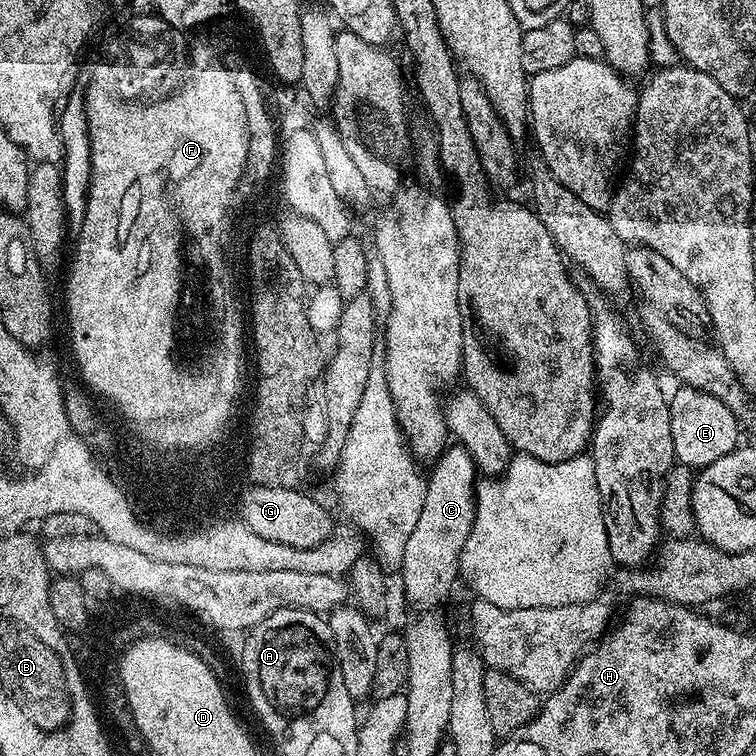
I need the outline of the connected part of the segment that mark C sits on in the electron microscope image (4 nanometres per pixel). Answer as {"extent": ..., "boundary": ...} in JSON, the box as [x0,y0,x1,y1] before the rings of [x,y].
{"extent":[400,446,478,606],"boundary":[[[462,446],[445,447],[431,465],[432,477],[427,477],[426,498],[422,502],[422,515],[404,547],[404,561],[400,570],[410,576],[409,591],[420,599],[420,606],[431,606],[428,598],[444,596],[456,584],[461,575],[460,555],[476,517],[476,485],[478,469],[472,454]]]}

